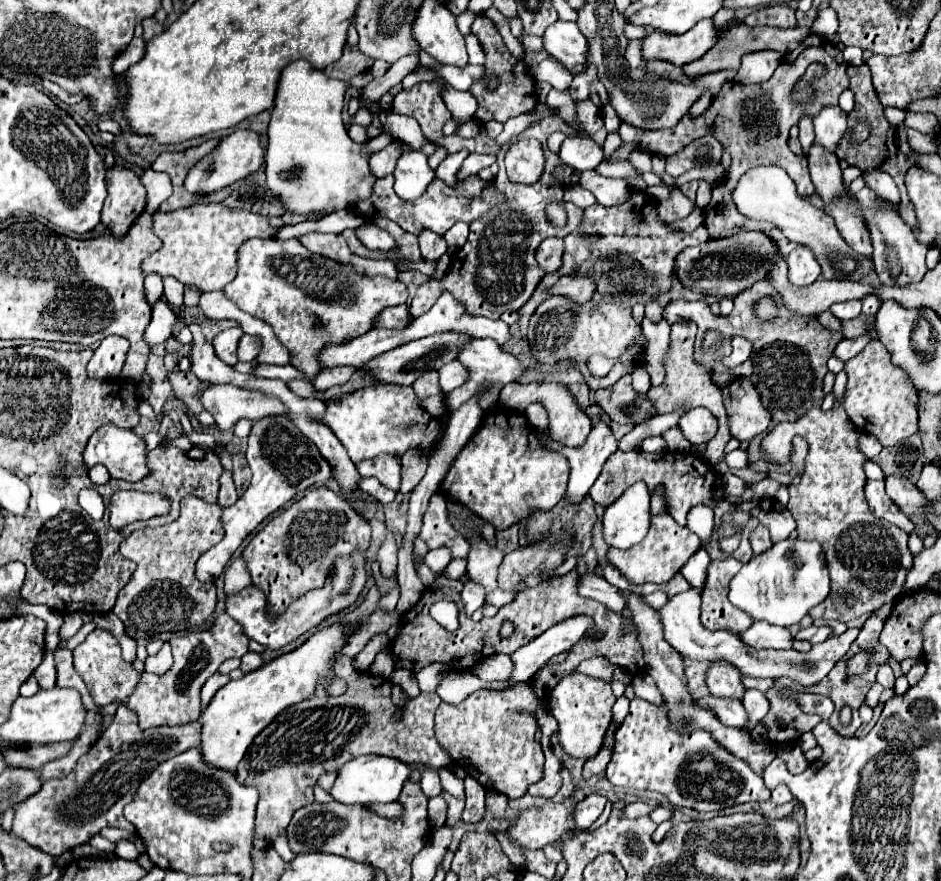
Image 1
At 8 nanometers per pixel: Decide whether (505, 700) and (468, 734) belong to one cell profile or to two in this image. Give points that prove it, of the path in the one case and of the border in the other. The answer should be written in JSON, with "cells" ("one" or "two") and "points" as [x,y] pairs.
{"cells":"one","points":[[492,722]]}

